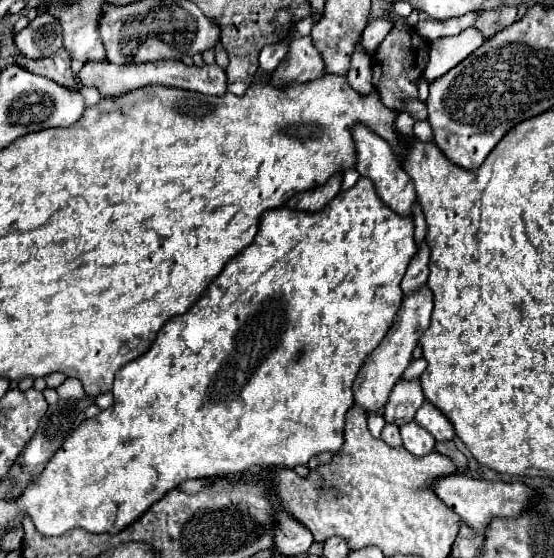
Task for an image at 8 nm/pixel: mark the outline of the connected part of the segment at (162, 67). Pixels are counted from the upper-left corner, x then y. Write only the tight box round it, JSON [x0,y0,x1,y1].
[79,59,227,97]

